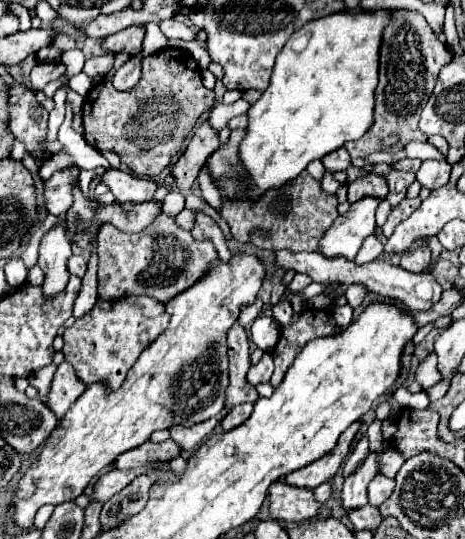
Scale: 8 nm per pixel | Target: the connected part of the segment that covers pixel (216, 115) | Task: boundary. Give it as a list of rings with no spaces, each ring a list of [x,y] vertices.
[[[243,98],[237,100],[237,102],[233,102],[233,104],[219,104],[219,106],[215,106],[215,108],[211,110],[211,114],[209,114],[209,124],[211,124],[211,128],[215,128],[215,132],[221,132],[221,130],[229,124],[229,120],[231,120],[233,116],[247,114],[247,110],[249,110],[249,102],[245,102]]]

